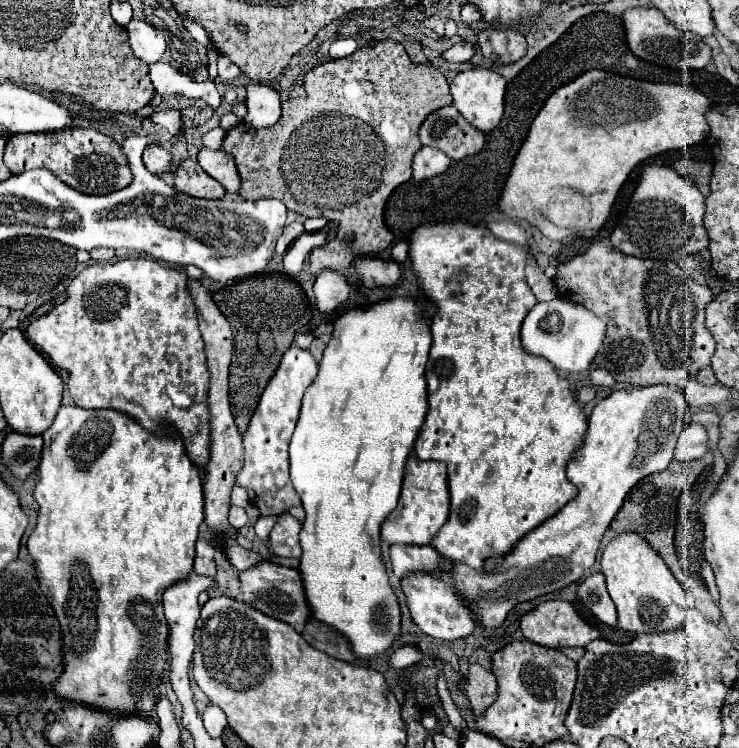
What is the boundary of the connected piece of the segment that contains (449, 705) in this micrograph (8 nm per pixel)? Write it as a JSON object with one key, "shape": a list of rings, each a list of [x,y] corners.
{"shape":[[[443,673],[438,676],[436,687],[443,709],[448,717],[449,724],[459,732],[467,730],[467,723],[451,698],[450,692],[448,691],[446,678]]]}

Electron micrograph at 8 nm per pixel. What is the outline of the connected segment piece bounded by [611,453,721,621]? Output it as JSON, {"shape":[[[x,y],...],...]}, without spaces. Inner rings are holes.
{"shape":[[[713,453],[711,455],[705,455],[697,461],[687,461],[687,463],[681,463],[681,461],[671,461],[669,467],[661,473],[653,473],[645,479],[641,479],[627,495],[625,503],[621,505],[619,513],[615,515],[615,519],[611,521],[611,529],[615,533],[625,533],[625,531],[635,531],[639,533],[645,541],[649,541],[653,545],[653,549],[665,559],[665,563],[669,565],[669,569],[673,571],[673,575],[677,577],[677,581],[681,583],[681,587],[689,593],[697,593],[693,597],[697,597],[697,609],[707,615],[709,619],[719,619],[721,613],[715,613],[713,607],[717,609],[717,605],[713,603],[713,599],[699,599],[699,593],[707,593],[705,591],[705,585],[695,581],[693,577],[689,577],[677,549],[675,549],[675,531],[677,531],[677,503],[679,503],[679,495],[683,491],[687,491],[699,477],[699,473],[709,465],[713,463]],[[637,503],[637,505],[635,505]]]}

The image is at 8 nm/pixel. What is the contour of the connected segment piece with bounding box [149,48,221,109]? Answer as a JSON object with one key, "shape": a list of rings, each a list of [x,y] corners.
{"shape":[[[207,48],[207,69],[209,81],[197,83],[189,75],[183,75],[179,69],[175,69],[167,61],[157,61],[149,65],[149,77],[153,81],[153,87],[157,95],[161,97],[187,97],[187,99],[203,99],[211,109],[217,109],[221,105],[221,95],[215,89],[214,79],[217,77],[217,54],[214,50]]]}

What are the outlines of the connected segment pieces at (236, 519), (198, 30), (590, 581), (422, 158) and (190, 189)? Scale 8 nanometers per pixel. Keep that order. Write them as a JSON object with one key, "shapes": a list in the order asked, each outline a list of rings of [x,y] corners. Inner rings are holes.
{"shapes":[[[[231,507],[231,509],[229,509],[229,525],[231,525],[233,529],[245,527],[245,525],[247,525],[247,513],[245,513],[245,509],[241,509],[241,507]]],[[[183,19],[183,23],[185,23],[187,31],[191,33],[191,37],[193,37],[197,43],[201,43],[203,47],[213,47],[211,37],[207,35],[207,31],[205,31],[201,25],[197,25],[197,23],[195,23],[195,21],[191,21],[191,19]]],[[[595,573],[591,577],[587,577],[579,589],[577,589],[579,599],[583,601],[583,605],[587,609],[591,609],[591,613],[603,621],[609,627],[617,625],[617,613],[615,613],[615,605],[605,589],[605,577],[601,573]]],[[[421,147],[413,157],[413,179],[423,181],[433,175],[443,173],[449,167],[451,159],[433,147]]],[[[185,159],[177,165],[175,189],[191,197],[201,197],[201,199],[221,199],[225,195],[225,189],[221,187],[221,183],[209,177],[199,167],[199,163],[191,159]]]]}

